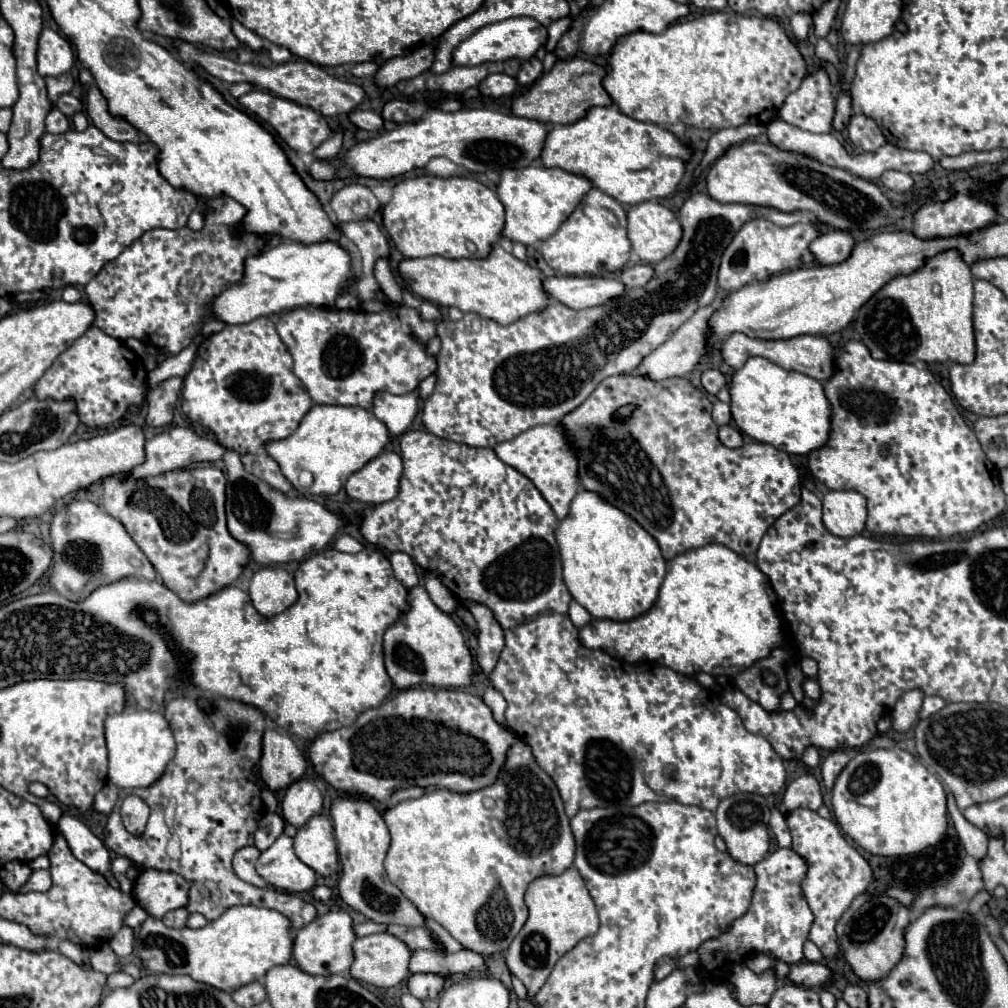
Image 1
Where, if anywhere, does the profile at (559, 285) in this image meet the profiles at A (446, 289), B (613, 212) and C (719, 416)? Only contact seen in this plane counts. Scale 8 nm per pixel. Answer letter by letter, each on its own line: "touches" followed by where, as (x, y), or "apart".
A: touches (545, 291)
B: touches (584, 275)
C: apart

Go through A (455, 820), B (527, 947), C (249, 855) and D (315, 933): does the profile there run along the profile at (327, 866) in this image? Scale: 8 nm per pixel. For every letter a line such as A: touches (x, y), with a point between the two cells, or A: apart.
A: apart
B: apart
C: apart
D: apart

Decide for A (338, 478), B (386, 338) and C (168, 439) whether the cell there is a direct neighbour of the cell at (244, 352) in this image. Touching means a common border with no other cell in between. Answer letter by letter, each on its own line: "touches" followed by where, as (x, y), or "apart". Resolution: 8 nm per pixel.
A: touches (292, 432)
B: touches (292, 363)
C: touches (218, 442)

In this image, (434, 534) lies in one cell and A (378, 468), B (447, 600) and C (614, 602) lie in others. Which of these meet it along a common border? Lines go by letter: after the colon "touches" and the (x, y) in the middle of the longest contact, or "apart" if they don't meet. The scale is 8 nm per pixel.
A: touches (398, 482)
B: touches (442, 582)
C: touches (561, 563)

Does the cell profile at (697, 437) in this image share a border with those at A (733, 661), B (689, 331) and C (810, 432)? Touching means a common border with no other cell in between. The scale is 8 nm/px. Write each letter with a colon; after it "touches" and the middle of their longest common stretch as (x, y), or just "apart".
A: touches (708, 544)
B: touches (660, 380)
C: touches (774, 446)

